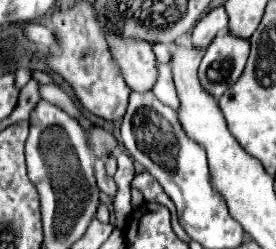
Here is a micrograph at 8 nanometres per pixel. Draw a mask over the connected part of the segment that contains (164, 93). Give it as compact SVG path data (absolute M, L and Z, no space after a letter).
M158 64L160 68L160 80L156 82L156 88L152 90L156 94L156 98L160 102L164 102L166 106L178 110L178 94L176 94L176 88L174 88L174 80L172 80L172 72L170 72L170 66L168 64Z

